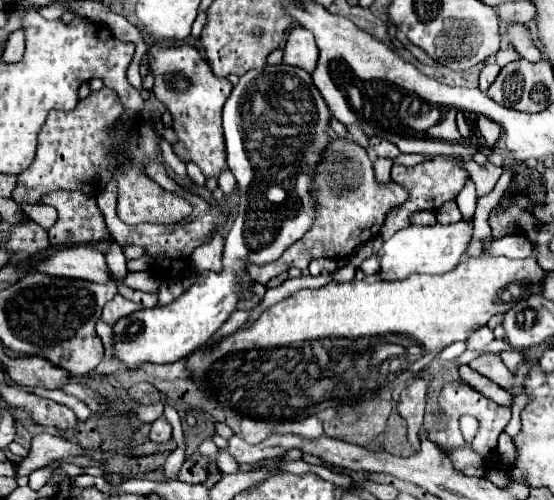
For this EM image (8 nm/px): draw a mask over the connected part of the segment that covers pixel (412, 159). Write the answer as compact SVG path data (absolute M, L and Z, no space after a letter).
M401 154L395 158L394 164L404 165L404 166L415 166L421 162L432 159L432 156L425 156L422 154Z

